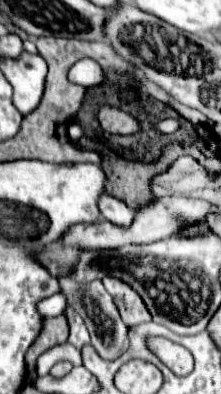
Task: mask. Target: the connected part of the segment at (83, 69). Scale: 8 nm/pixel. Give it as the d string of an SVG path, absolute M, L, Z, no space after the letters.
M90 58L77 61L71 67L68 78L73 83L83 85L85 88L91 88L94 85L104 83L102 81L102 67L96 61L90 61Z

